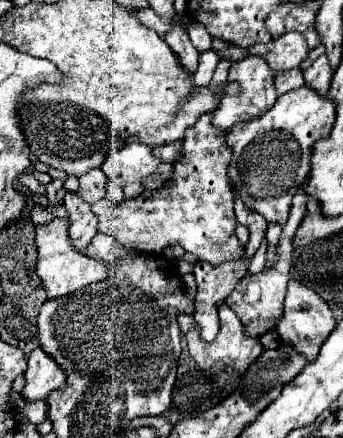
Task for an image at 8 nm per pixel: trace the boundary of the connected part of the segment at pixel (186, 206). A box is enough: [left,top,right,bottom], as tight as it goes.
[92,112,244,266]

